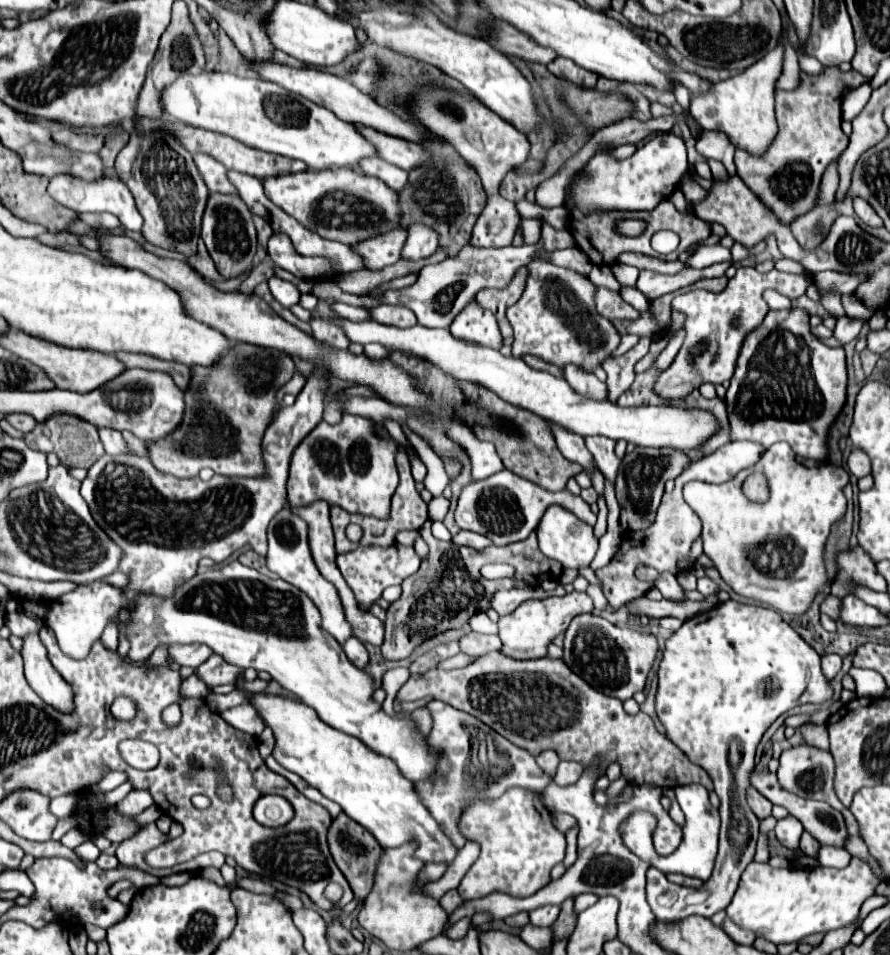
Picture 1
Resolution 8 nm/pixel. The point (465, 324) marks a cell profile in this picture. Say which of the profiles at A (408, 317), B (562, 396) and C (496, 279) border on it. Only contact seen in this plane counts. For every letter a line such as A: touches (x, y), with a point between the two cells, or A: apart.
A: apart
B: touches (471, 342)
C: touches (459, 312)

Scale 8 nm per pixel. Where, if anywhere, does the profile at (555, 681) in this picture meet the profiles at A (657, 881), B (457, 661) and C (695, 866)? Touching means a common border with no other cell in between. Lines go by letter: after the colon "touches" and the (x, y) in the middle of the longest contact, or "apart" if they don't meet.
A: touches (690, 759)
B: touches (455, 667)
C: touches (693, 783)

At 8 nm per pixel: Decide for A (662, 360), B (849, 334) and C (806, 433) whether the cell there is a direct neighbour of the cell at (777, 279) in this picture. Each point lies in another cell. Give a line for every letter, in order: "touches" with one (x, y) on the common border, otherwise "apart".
A: touches (677, 352)
B: apart
C: touches (743, 343)

